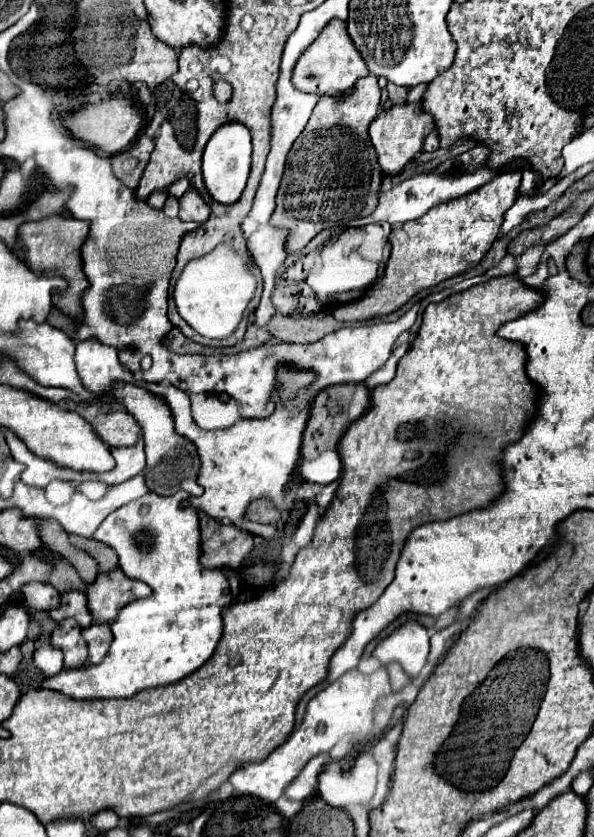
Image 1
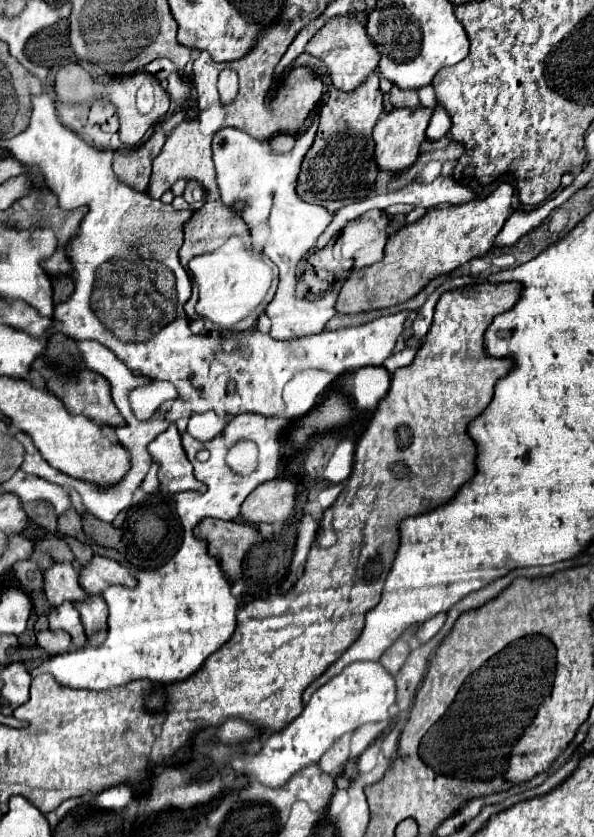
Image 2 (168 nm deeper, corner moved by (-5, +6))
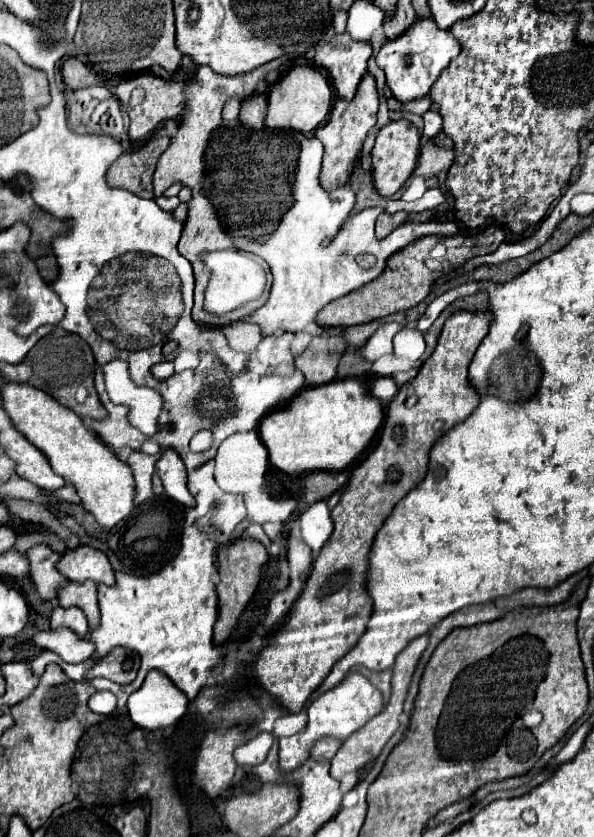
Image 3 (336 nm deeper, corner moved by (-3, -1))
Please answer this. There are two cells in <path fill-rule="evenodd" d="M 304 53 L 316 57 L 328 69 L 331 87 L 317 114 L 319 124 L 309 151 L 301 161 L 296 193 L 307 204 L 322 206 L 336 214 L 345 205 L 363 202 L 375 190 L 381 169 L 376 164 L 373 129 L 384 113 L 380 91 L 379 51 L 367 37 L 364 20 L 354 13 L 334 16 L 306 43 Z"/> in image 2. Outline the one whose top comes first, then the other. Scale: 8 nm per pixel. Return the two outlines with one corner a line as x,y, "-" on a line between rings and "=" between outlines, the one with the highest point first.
354,13
334,16
306,43
304,53
316,57
328,69
331,87
341,92
357,89
379,65
379,51
367,37
364,20
=
375,70
357,89
341,92
330,87
317,114
319,124
309,151
301,161
296,193
307,204
322,206
328,214
336,214
345,205
363,202
375,190
381,169
376,164
373,129
384,113
384,93
380,91
381,74

